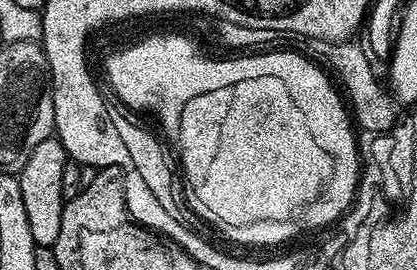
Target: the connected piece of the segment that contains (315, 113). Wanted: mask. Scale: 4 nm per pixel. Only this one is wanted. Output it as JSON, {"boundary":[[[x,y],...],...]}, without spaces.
{"boundary":[[[158,33],[130,44],[106,59],[106,75],[119,101],[134,111],[153,110],[161,132],[165,132],[174,141],[178,159],[182,162],[182,175],[190,186],[191,197],[194,198],[190,203],[191,209],[200,218],[207,219],[224,238],[231,239],[234,243],[243,243],[246,247],[278,247],[305,231],[318,231],[329,223],[338,223],[354,204],[360,182],[360,166],[358,167],[358,143],[354,140],[352,115],[331,76],[326,71],[314,69],[294,55],[272,55],[258,57],[254,61],[216,63],[198,53],[198,49],[194,47],[195,41],[195,38],[180,33]]]}

